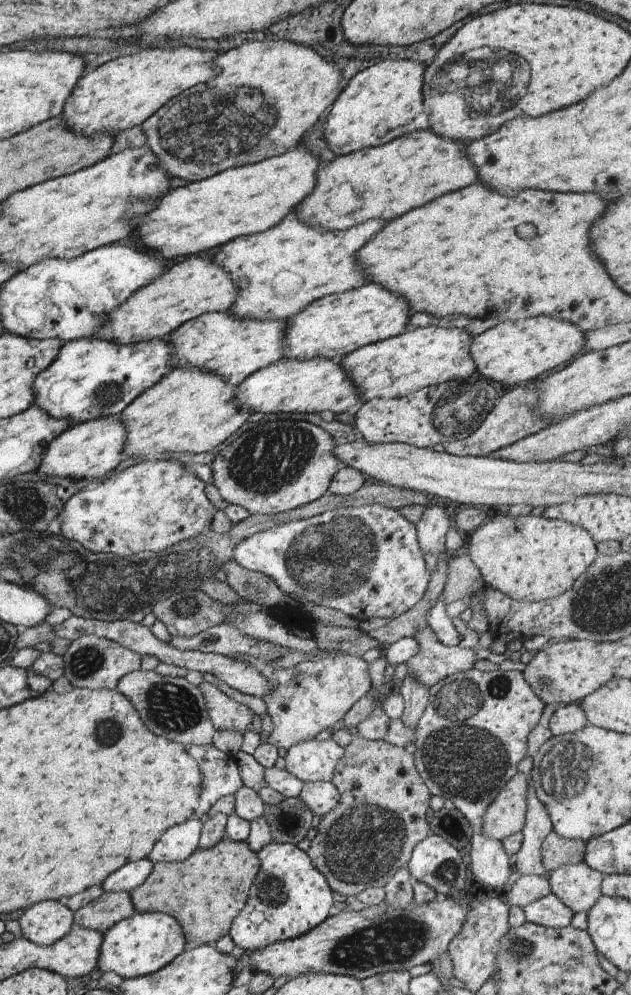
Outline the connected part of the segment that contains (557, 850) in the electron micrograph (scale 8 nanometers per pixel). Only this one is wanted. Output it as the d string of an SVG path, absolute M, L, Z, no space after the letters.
M551 831L540 845L540 862L545 871L551 872L568 863L582 862L585 843L559 837Z

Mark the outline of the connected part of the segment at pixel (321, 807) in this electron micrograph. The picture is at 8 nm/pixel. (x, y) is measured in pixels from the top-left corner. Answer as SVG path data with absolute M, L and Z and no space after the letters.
M330 781L305 782L298 798L311 815L322 817L337 806L339 792Z

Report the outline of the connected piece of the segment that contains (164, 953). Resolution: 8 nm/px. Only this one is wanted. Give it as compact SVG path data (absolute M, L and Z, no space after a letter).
M135 912L103 932L96 967L101 973L114 972L121 979L152 974L184 952L185 944L188 942L185 937L179 922L170 915L159 912Z

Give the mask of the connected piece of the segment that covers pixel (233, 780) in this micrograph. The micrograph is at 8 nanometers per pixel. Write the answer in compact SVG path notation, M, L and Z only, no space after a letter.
M211 744L190 745L184 750L197 762L197 768L201 774L201 790L193 817L202 819L215 800L234 795L239 788L242 788L242 781L232 755L219 752Z

